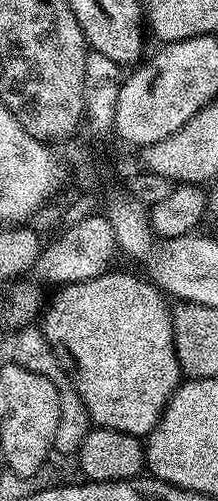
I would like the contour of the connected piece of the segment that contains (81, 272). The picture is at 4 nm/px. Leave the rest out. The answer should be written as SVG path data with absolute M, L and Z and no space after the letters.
M91 215L79 221L72 221L65 228L66 230L51 245L50 242L43 244L42 254L38 256L38 263L32 270L35 282L47 281L48 284L54 285L53 287L71 285L84 279L96 279L101 273L105 273L111 268L110 260L113 259L114 253L116 254L116 246L112 235L112 223L108 223L105 215Z

